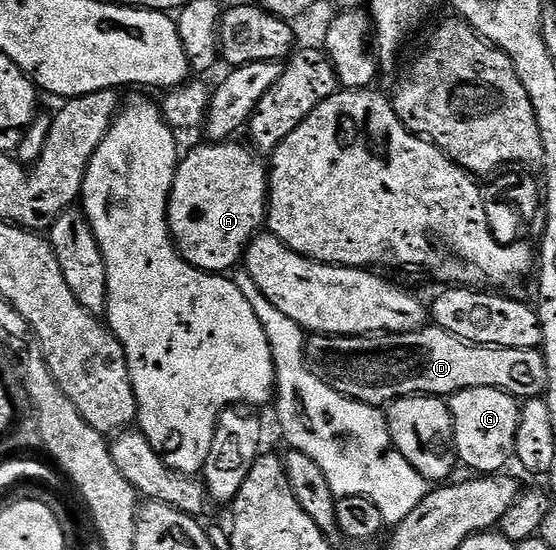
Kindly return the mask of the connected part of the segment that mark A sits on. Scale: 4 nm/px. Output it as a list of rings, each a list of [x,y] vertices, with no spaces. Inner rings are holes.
[[[232,140],[202,144],[188,154],[186,151],[175,170],[171,199],[167,201],[167,227],[171,229],[175,249],[189,265],[197,267],[204,274],[226,275],[234,271],[242,263],[247,245],[264,229],[267,220],[268,167],[259,163],[260,155],[254,149],[246,145],[238,146],[237,143]]]

